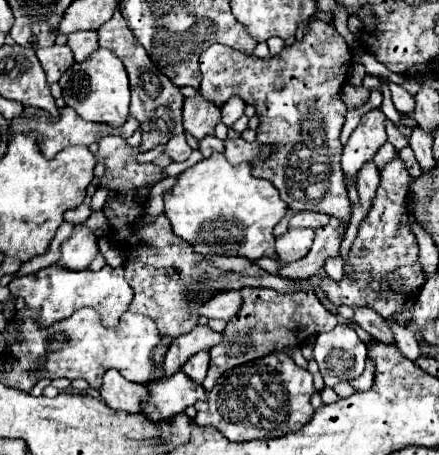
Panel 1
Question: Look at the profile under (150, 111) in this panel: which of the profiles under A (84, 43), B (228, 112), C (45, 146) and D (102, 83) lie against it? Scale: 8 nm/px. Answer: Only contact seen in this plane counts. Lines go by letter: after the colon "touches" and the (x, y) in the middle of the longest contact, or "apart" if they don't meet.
A: touches (98, 38)
B: apart
C: touches (137, 120)
D: touches (126, 73)

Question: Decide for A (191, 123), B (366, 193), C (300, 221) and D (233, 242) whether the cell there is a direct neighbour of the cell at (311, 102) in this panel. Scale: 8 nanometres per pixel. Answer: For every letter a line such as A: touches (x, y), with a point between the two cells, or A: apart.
A: touches (209, 99)
B: touches (349, 219)
C: touches (314, 211)
D: touches (270, 183)

